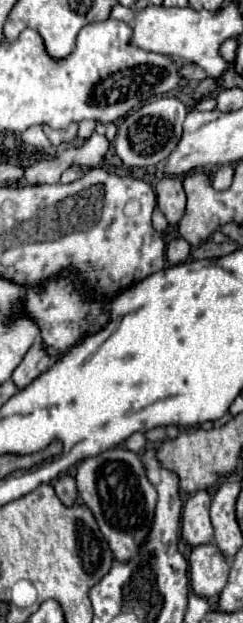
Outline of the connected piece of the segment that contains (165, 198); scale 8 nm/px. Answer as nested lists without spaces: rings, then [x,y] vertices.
[[[167,175],[155,185],[157,207],[163,211],[169,223],[177,223],[185,211],[185,189],[179,177]]]

